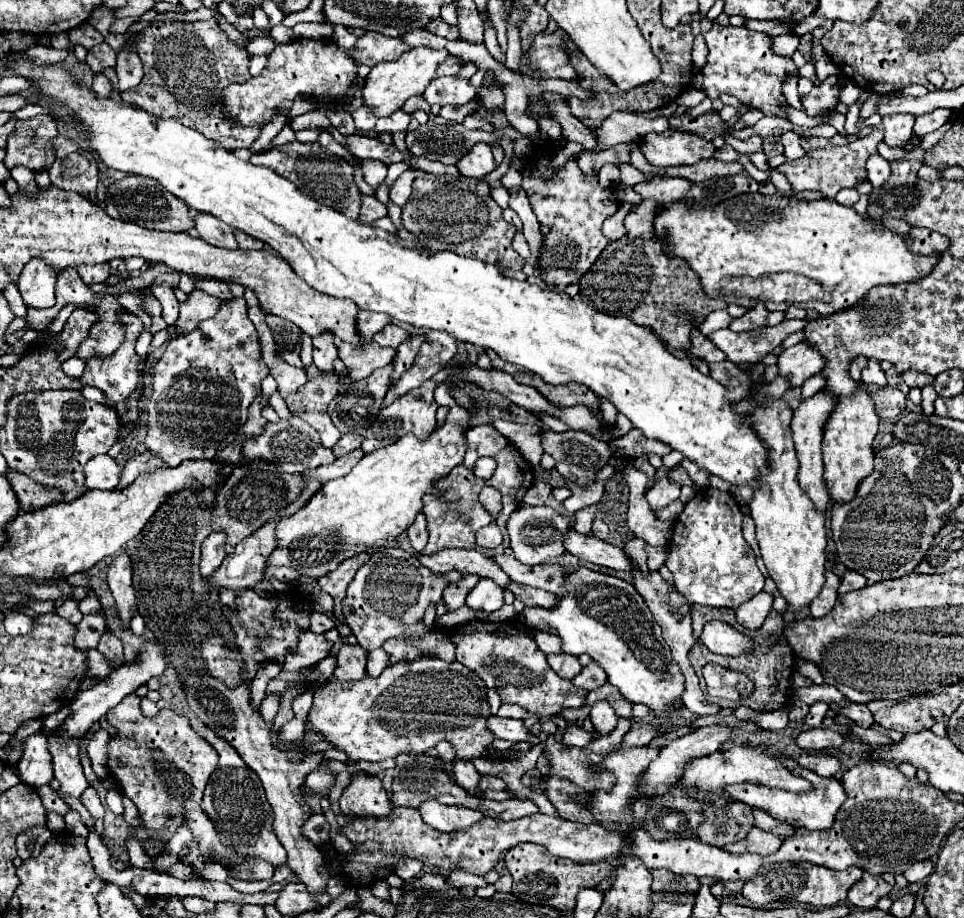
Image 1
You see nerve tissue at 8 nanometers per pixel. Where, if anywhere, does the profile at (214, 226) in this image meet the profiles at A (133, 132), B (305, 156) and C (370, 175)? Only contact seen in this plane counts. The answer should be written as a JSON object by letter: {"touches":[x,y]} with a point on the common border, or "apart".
{"A":{"touches":[217,217]},"B":"apart","C":"apart"}

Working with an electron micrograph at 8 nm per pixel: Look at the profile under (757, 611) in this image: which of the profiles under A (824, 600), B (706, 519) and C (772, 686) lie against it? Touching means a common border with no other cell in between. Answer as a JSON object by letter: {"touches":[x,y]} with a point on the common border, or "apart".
{"A":"apart","B":{"touches":[748,599]},"C":{"touches":[763,622]}}

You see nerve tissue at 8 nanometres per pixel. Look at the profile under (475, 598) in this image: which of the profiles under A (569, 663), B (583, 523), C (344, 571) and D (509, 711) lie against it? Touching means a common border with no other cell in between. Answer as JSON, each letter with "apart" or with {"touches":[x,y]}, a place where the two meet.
{"A":"apart","B":"apart","C":"apart","D":"apart"}

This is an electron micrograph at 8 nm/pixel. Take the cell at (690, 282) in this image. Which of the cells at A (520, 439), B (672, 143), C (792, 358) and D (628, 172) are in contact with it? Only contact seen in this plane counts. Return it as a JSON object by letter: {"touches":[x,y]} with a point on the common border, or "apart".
{"A":"apart","B":"apart","C":"apart","D":"apart"}

